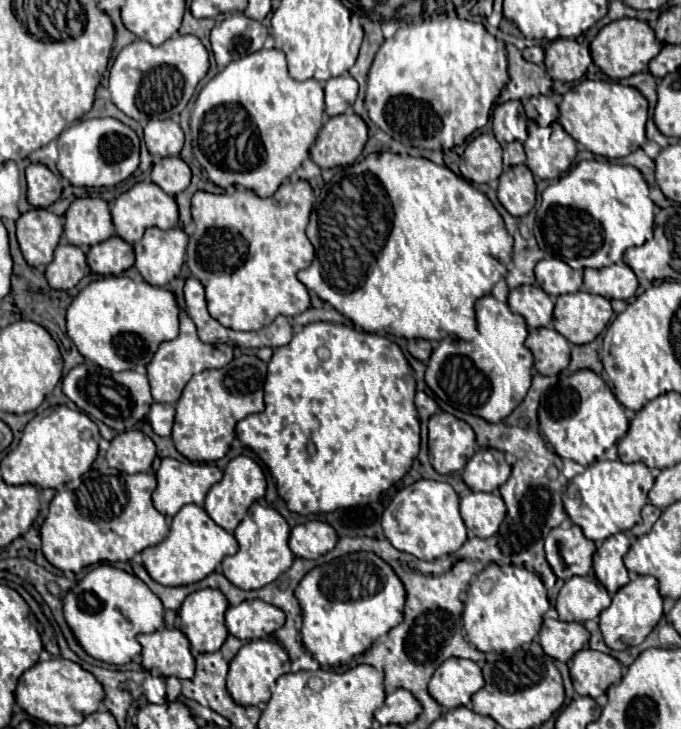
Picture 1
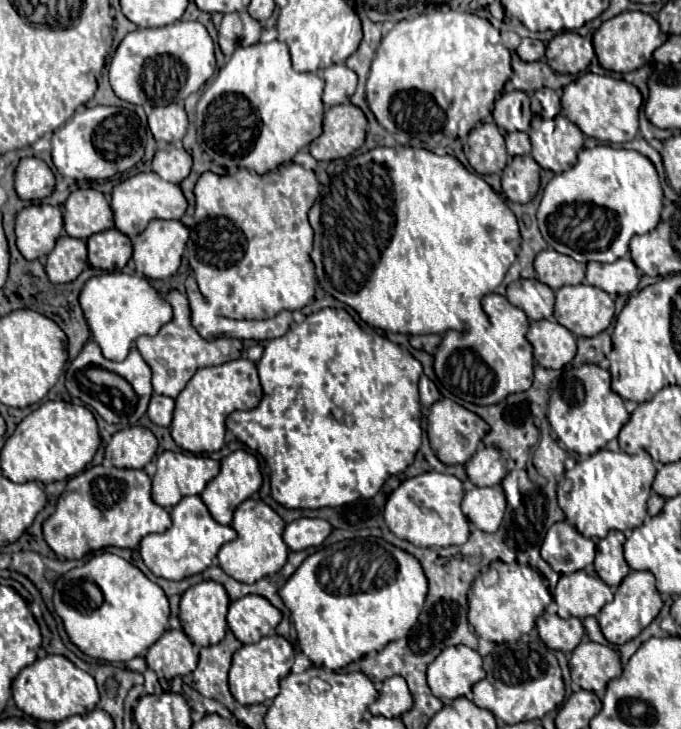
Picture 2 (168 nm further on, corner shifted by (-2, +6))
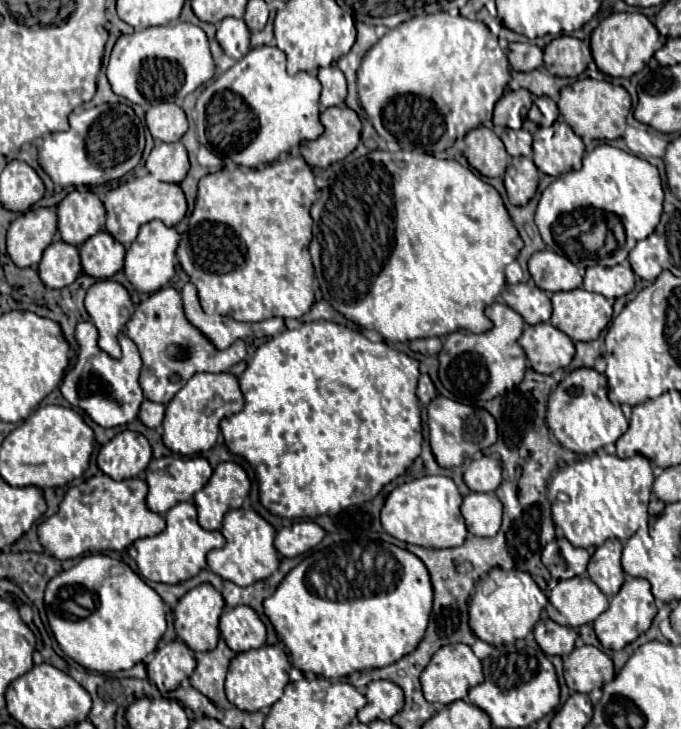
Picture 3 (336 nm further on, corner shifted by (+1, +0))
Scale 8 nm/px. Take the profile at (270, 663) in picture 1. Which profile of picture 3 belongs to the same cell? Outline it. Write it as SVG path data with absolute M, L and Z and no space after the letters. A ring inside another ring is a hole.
M278 644L242 652L230 662L228 676L226 676L226 696L236 708L244 712L256 712L264 706L272 706L282 696L284 686L288 684L290 668L292 666L288 654Z

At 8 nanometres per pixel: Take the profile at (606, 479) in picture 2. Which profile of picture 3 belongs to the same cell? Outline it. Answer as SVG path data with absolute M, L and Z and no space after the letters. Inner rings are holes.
M604 447L597 450L594 456L586 456L566 468L560 468L550 480L548 498L552 504L552 520L576 548L602 546L608 538L626 542L638 532L638 528L648 526L648 504L654 482L652 466L648 458L640 454L632 458L619 458L615 453L607 454ZM556 492L566 492L570 502L556 502Z

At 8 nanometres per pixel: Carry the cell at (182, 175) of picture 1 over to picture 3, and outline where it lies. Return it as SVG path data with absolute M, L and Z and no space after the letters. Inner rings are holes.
M158 142L146 160L146 168L162 182L180 184L188 174L188 154L182 142Z

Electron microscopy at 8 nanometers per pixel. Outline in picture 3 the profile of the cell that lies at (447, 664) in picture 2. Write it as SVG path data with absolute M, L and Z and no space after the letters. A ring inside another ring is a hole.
M468 644L442 646L420 674L424 698L428 702L440 702L440 704L450 704L454 700L468 700L468 690L472 686L480 684L482 680L484 680L482 662L480 662L480 658L474 656L474 652Z

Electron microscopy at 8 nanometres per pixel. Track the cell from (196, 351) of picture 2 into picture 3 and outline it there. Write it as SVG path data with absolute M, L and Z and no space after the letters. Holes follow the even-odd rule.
M166 286L158 290L156 294L150 294L146 300L142 300L132 318L126 322L126 336L132 338L140 350L142 356L142 372L140 372L140 386L144 390L144 396L152 402L168 404L174 394L198 372L228 372L236 362L246 360L246 342L236 340L226 350L216 350L212 342L196 328L192 326L182 310L182 298L180 292L172 286Z

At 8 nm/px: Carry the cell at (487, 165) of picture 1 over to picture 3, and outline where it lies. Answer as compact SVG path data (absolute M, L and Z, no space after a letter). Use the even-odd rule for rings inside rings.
M478 126L466 134L464 156L474 170L488 178L504 176L510 160L502 140L486 126Z

